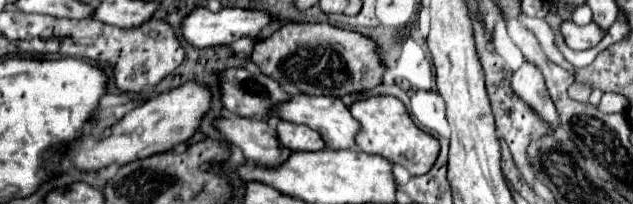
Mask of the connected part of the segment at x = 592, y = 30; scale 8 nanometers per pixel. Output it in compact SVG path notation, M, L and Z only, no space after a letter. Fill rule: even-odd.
M586 24L586 26L576 26L576 28L580 28L580 34L576 32L576 34L568 34L568 42L574 42L574 44L568 44L568 48L572 48L572 50L588 50L588 48L592 48L592 46L596 46L600 40L602 40L602 32L598 30L598 26L596 24ZM576 40L582 40L580 44L576 44Z

